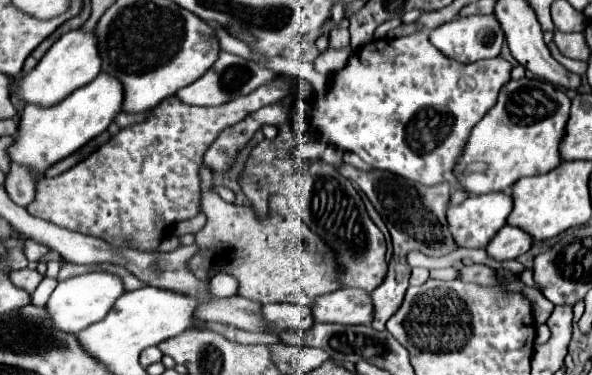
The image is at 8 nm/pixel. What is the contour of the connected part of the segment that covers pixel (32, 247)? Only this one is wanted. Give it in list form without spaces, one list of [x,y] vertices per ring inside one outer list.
[[[20,234],[20,236],[22,236],[22,240],[26,242],[26,258],[28,258],[30,262],[36,262],[36,260],[46,252],[46,246],[42,246],[42,244],[26,238],[24,234]]]

